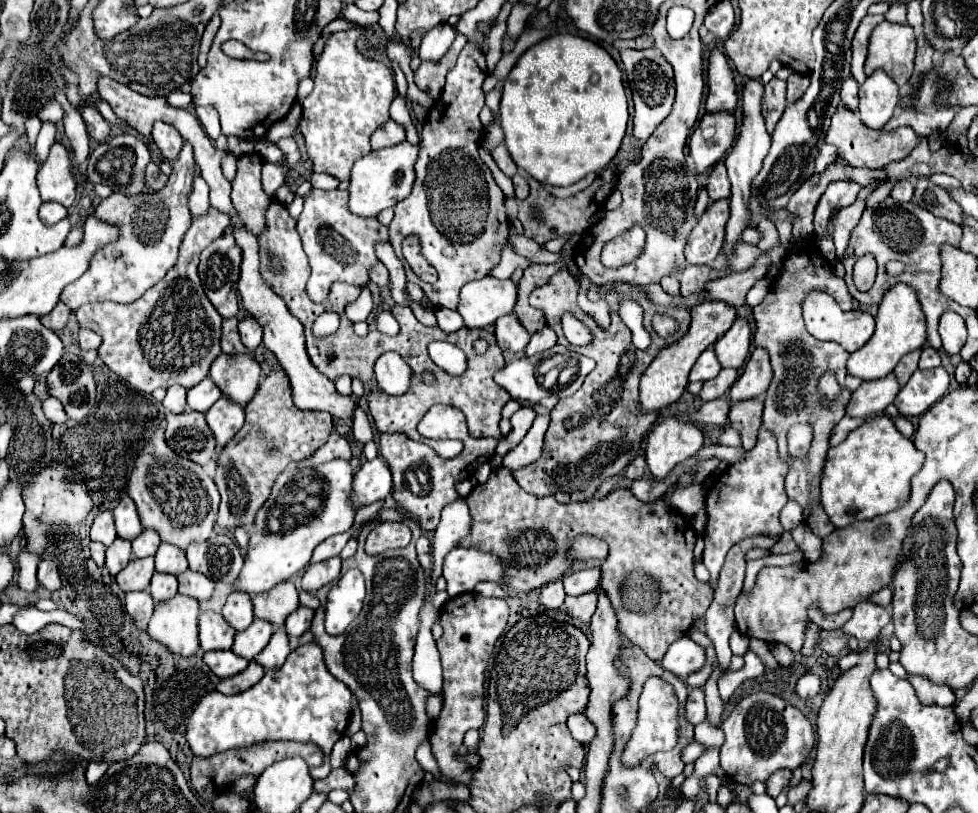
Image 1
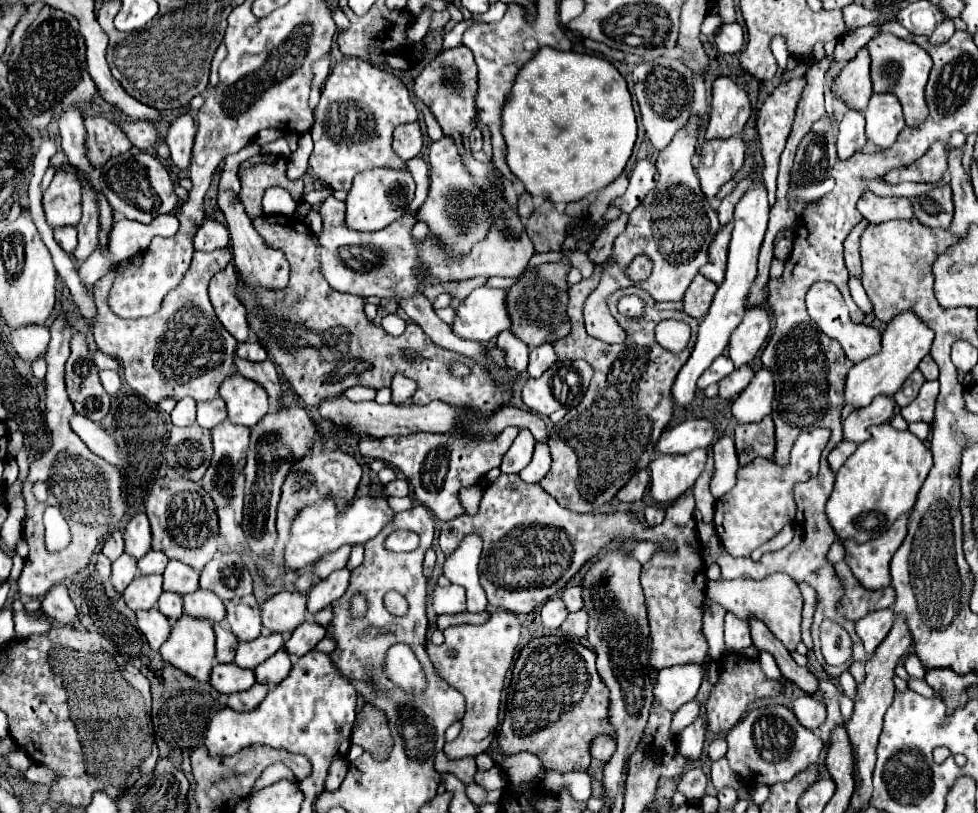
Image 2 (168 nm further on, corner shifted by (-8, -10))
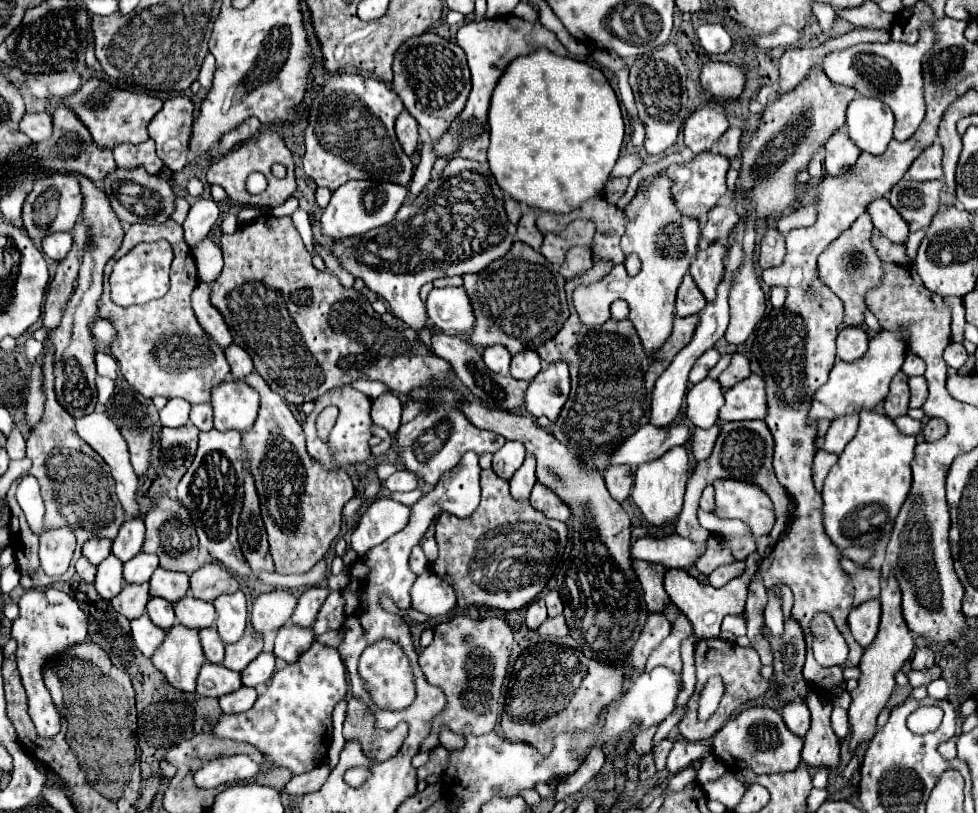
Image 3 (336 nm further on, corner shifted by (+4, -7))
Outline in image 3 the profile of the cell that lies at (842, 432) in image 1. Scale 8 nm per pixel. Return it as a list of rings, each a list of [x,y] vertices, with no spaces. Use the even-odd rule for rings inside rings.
[[[818,450],[818,452],[816,452],[812,472],[814,472],[814,486],[816,486],[816,490],[818,490],[818,492],[822,490],[824,478],[826,478],[828,470],[836,464],[836,460],[838,460],[838,456],[836,456],[834,452],[822,452],[822,450]]]

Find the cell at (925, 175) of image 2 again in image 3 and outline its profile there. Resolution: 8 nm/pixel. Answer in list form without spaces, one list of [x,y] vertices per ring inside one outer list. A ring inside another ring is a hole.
[[[934,142],[932,146],[928,146],[908,168],[906,178],[910,180],[934,180],[934,178],[942,178],[942,144]]]

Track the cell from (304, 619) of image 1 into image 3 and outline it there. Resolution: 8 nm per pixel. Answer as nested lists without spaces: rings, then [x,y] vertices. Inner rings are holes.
[[[286,624],[278,630],[274,654],[284,662],[294,662],[300,656],[300,652],[306,652],[306,648],[312,642],[314,642],[312,628],[296,628],[294,624]]]

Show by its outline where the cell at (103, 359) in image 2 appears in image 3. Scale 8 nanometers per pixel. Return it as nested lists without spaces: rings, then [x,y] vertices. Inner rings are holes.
[[[98,354],[98,356],[100,356],[100,362],[96,360],[96,370],[98,370],[98,374],[116,378],[116,370],[118,370],[118,366],[116,366],[114,358],[112,358],[110,354]]]

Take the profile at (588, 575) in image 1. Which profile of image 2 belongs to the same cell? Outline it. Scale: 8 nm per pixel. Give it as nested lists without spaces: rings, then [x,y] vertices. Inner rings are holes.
[[[570,587],[570,589],[564,589],[564,591],[562,591],[562,601],[566,603],[566,609],[568,609],[568,611],[580,611],[580,609],[584,607],[580,587]]]

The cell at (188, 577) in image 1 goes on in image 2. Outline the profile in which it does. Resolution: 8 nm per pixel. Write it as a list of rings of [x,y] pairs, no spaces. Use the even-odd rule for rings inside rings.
[[[194,591],[192,595],[184,595],[184,613],[194,619],[208,619],[212,623],[220,623],[226,615],[224,603],[212,595],[212,591]]]

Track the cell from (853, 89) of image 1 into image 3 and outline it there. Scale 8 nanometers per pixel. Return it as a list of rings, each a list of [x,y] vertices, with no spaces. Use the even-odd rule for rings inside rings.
[[[836,130],[824,148],[826,148],[824,166],[826,166],[826,172],[832,176],[838,176],[844,170],[848,170],[860,154],[856,144],[852,144],[852,140],[846,136],[846,130]]]

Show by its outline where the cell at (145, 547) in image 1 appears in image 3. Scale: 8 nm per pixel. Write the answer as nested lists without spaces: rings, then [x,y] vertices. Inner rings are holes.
[[[140,552],[138,556],[134,556],[132,560],[124,564],[124,580],[134,582],[134,584],[148,582],[156,568],[158,568],[158,558],[152,554]]]

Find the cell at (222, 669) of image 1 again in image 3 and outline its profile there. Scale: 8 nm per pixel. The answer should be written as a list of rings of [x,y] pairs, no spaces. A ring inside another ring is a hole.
[[[206,662],[200,668],[196,692],[202,694],[202,696],[220,698],[224,694],[230,694],[230,692],[238,690],[240,686],[242,686],[242,680],[240,680],[240,674],[238,672],[232,672],[232,670],[224,668],[222,664]]]

